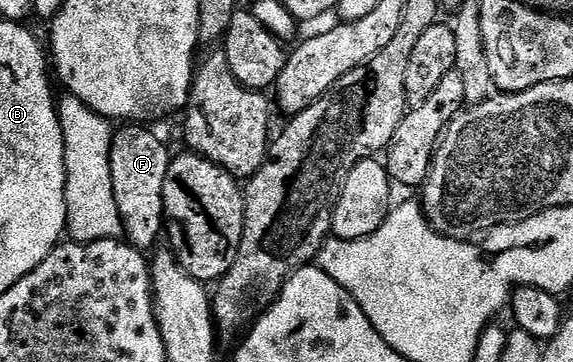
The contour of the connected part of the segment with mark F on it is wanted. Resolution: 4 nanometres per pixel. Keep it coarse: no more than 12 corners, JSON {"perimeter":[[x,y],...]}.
{"perimeter":[[145,126],[113,137],[115,202],[133,247],[167,228],[171,151]]}

